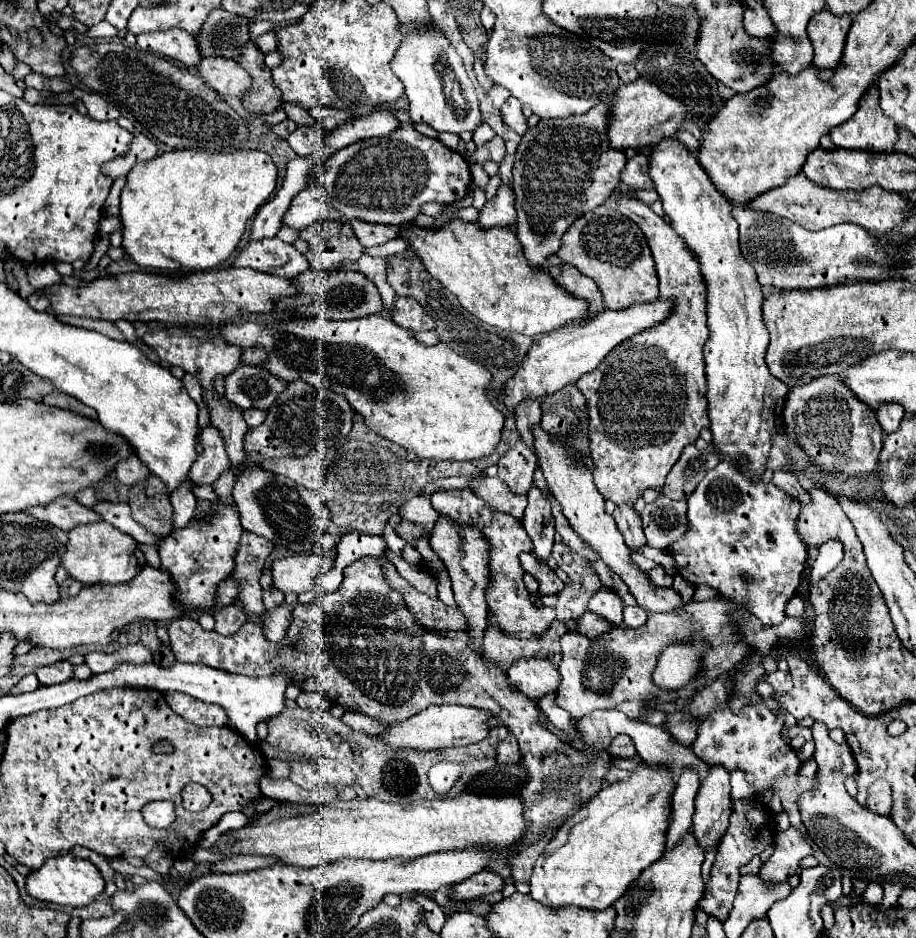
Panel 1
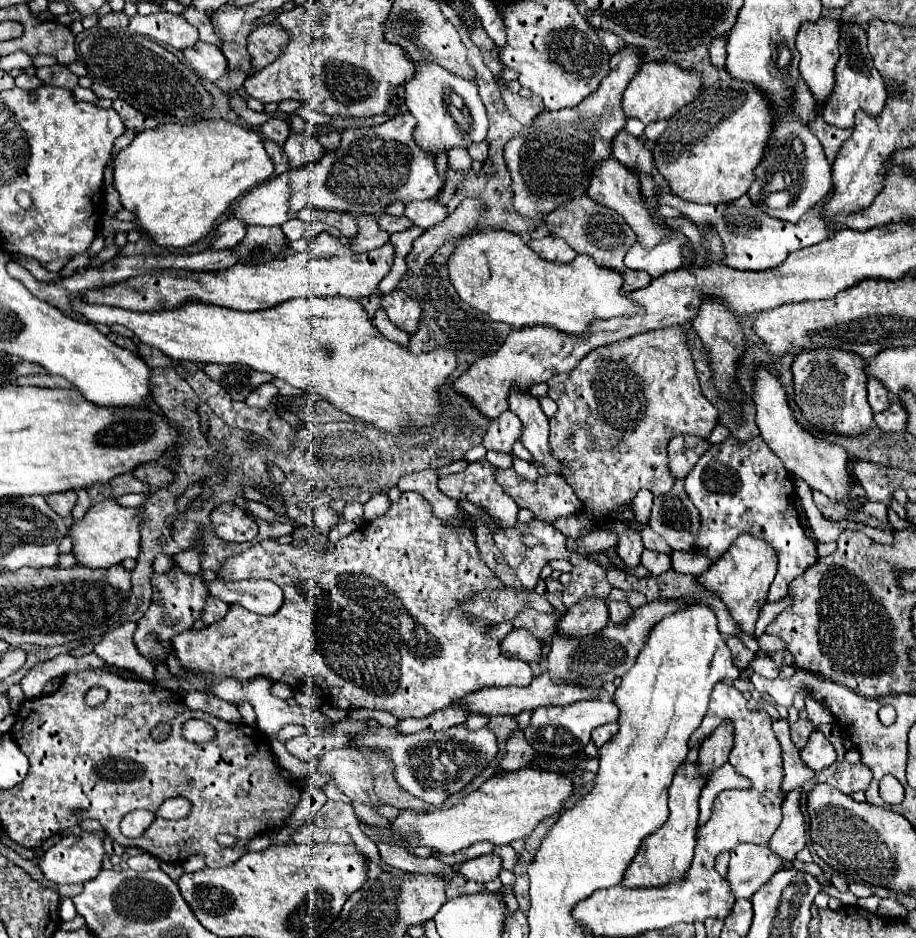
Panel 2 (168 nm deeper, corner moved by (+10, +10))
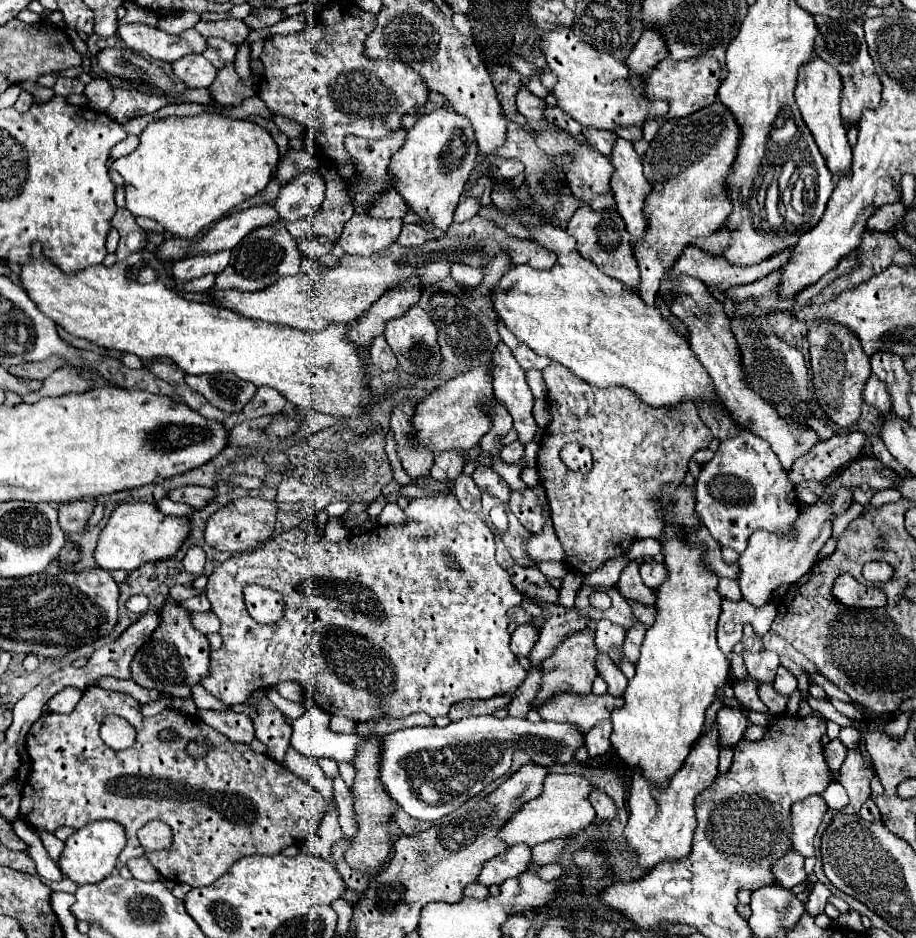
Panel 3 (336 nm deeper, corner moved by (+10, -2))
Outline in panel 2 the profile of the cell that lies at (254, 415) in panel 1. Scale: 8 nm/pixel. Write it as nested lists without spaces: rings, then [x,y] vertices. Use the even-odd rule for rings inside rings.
[[[266,382],[264,386],[258,386],[248,398],[246,398],[246,404],[248,406],[258,406],[258,408],[266,408],[274,396],[278,394],[278,388],[272,384],[272,382]]]

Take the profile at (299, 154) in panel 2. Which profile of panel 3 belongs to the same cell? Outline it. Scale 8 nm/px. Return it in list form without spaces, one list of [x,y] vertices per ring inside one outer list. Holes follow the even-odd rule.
[[[304,172],[282,186],[274,206],[276,210],[284,210],[284,220],[294,222],[316,214],[324,202],[324,192],[326,184],[320,172]]]

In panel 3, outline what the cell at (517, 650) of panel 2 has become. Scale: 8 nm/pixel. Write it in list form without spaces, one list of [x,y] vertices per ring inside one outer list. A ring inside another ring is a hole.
[[[522,624],[514,630],[512,634],[512,640],[510,640],[510,650],[514,656],[530,656],[532,652],[532,646],[536,644],[538,640],[538,634],[536,634],[536,628],[532,624]]]

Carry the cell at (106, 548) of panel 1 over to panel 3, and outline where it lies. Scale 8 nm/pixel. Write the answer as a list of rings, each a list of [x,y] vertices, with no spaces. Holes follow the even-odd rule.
[[[124,502],[118,504],[104,530],[100,532],[98,546],[94,550],[94,560],[104,570],[136,570],[144,562],[156,562],[164,560],[176,554],[180,544],[186,540],[190,530],[190,524],[184,518],[164,516],[156,510],[154,504],[146,502]]]

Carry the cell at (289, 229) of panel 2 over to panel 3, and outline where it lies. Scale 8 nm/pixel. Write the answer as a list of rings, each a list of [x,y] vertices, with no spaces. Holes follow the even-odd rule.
[[[298,238],[298,246],[304,256],[324,256],[330,252],[330,248],[322,246],[316,238]]]

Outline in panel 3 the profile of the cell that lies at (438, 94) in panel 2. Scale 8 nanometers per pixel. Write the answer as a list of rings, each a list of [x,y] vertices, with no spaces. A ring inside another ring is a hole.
[[[442,106],[418,116],[416,124],[408,130],[404,146],[392,158],[390,170],[396,178],[396,190],[422,218],[422,222],[432,218],[436,228],[448,230],[458,198],[464,192],[464,184],[478,164],[478,156],[480,150],[472,122],[450,106]]]

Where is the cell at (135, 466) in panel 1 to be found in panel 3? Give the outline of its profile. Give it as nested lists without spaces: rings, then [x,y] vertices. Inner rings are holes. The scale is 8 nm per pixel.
[[[182,486],[182,488],[174,488],[168,492],[168,498],[174,502],[184,502],[190,504],[194,508],[206,506],[214,496],[212,488],[204,488],[204,486]]]

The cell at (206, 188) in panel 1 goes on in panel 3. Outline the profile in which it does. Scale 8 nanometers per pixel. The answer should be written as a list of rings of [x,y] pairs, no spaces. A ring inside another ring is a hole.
[[[212,114],[166,118],[148,124],[148,128],[140,134],[138,148],[128,156],[114,160],[112,168],[124,178],[126,210],[130,210],[134,216],[156,220],[166,232],[178,238],[194,238],[210,222],[216,222],[244,200],[262,192],[272,180],[278,160],[278,146],[266,128],[250,120],[232,120]]]

